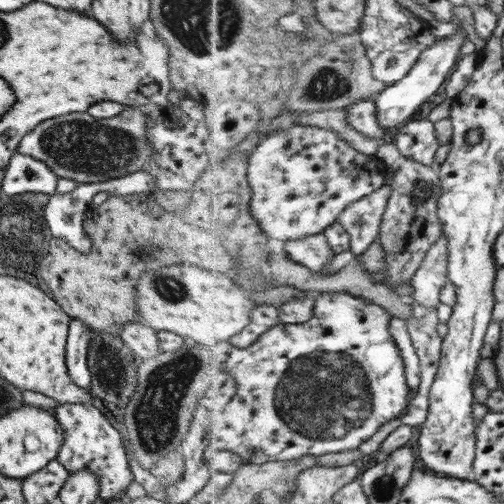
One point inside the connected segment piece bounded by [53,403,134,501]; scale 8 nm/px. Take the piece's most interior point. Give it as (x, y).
(89, 441)

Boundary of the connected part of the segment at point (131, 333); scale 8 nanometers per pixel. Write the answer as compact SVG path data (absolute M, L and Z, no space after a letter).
M127 321L119 327L117 335L129 350L143 356L145 360L157 357L160 352L156 340L156 330L141 321Z

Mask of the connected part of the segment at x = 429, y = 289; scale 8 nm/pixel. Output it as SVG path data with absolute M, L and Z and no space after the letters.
M444 236L429 250L424 264L413 278L412 286L415 293L411 296L425 308L438 308L441 304L439 296L443 286L450 281L448 272L449 250L448 239Z

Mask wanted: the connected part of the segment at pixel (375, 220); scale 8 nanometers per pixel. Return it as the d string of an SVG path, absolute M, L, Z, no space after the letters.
M391 183L375 191L365 199L351 204L339 216L339 222L351 238L350 252L361 256L379 239L382 221L392 195Z

